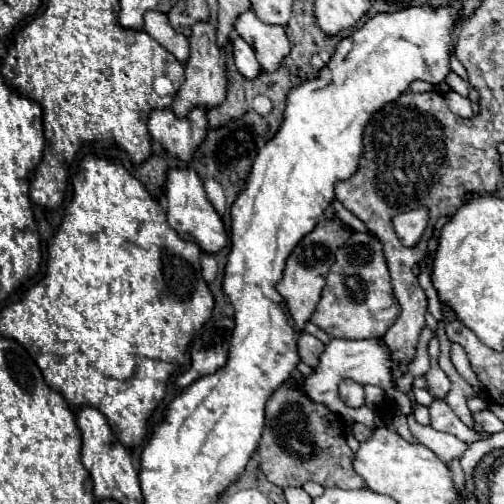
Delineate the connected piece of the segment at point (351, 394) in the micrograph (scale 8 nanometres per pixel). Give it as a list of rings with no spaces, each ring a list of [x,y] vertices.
[[[341,381],[339,395],[341,395],[343,403],[349,405],[349,407],[361,407],[361,405],[365,405],[363,385],[357,385],[357,381]]]

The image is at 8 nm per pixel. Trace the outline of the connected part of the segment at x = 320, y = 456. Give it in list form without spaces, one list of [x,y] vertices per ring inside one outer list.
[[[289,379],[285,385],[281,385],[273,397],[267,401],[265,407],[265,431],[259,443],[259,459],[261,459],[261,471],[265,473],[267,481],[279,487],[301,487],[305,481],[315,481],[321,487],[337,487],[337,489],[361,489],[363,479],[353,471],[353,451],[345,443],[345,421],[337,421],[339,415],[331,413],[327,407],[317,405],[305,397],[297,389],[297,381]]]

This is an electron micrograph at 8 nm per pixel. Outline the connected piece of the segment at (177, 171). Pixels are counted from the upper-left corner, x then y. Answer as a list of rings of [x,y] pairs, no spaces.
[[[171,167],[167,173],[167,185],[165,185],[165,197],[167,197],[167,219],[169,225],[187,241],[195,241],[205,253],[217,253],[227,245],[227,233],[225,225],[207,199],[207,193],[203,189],[203,181],[197,175],[195,169],[189,167]]]

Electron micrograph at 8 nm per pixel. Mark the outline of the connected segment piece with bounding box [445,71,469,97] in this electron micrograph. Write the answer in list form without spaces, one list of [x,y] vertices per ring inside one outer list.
[[[453,71],[447,75],[447,79],[445,79],[445,81],[447,81],[447,85],[449,85],[455,93],[459,93],[459,95],[463,95],[463,97],[469,93],[469,85],[467,85],[467,81],[465,81],[465,79],[461,79],[459,75],[455,75]]]

